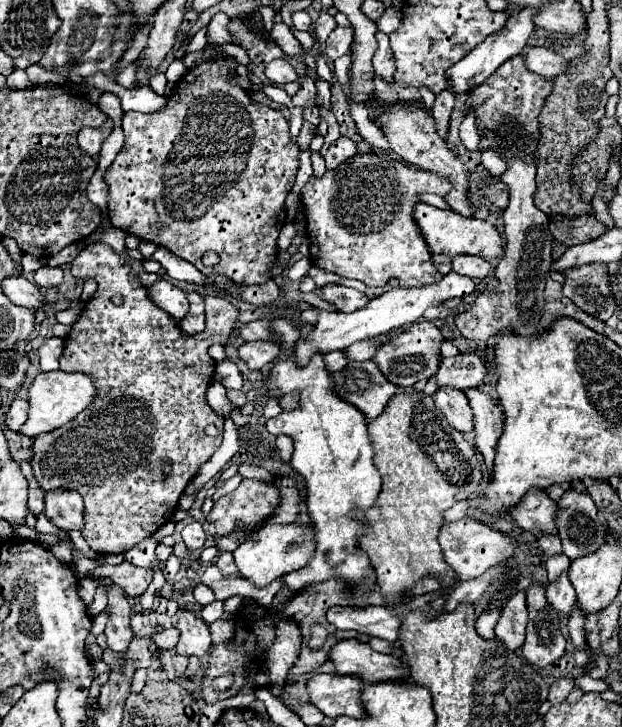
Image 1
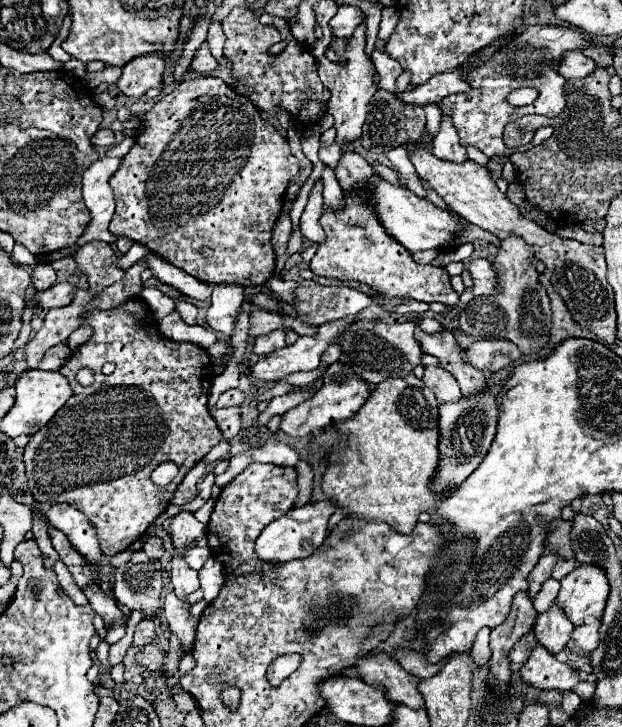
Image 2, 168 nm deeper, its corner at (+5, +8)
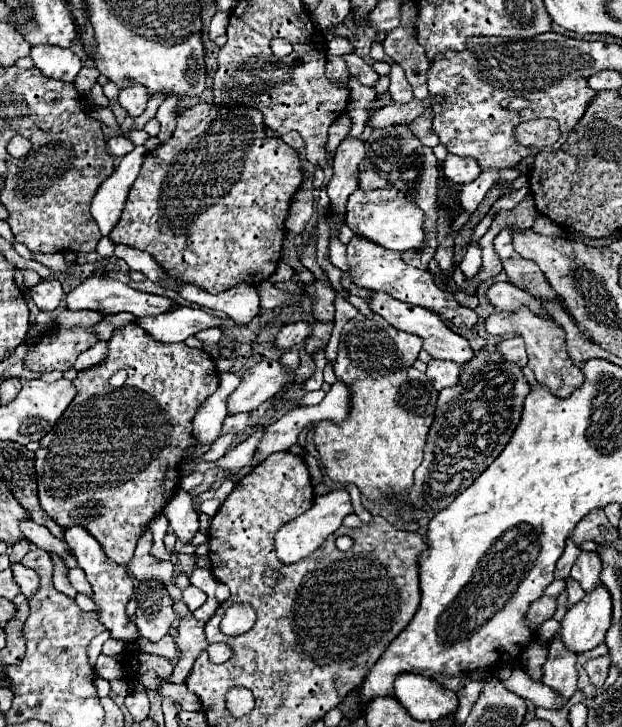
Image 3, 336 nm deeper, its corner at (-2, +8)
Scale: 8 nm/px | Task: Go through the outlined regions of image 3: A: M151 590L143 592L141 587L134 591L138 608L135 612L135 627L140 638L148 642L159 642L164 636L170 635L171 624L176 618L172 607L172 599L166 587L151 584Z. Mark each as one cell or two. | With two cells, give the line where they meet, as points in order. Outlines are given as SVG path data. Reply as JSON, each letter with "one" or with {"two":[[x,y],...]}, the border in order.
{"A":"one"}

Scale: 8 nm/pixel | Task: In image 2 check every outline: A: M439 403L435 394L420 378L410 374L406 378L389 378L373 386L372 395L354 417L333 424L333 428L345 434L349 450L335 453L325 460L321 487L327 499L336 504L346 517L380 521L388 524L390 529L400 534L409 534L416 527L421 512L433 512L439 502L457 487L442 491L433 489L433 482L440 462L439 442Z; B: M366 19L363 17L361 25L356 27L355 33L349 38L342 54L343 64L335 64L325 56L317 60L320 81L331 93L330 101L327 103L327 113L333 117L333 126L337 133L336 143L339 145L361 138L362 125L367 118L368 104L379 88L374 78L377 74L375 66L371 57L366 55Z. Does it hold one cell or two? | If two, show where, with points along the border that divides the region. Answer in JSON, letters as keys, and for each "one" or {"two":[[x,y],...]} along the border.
{"A":"one","B":"one"}

